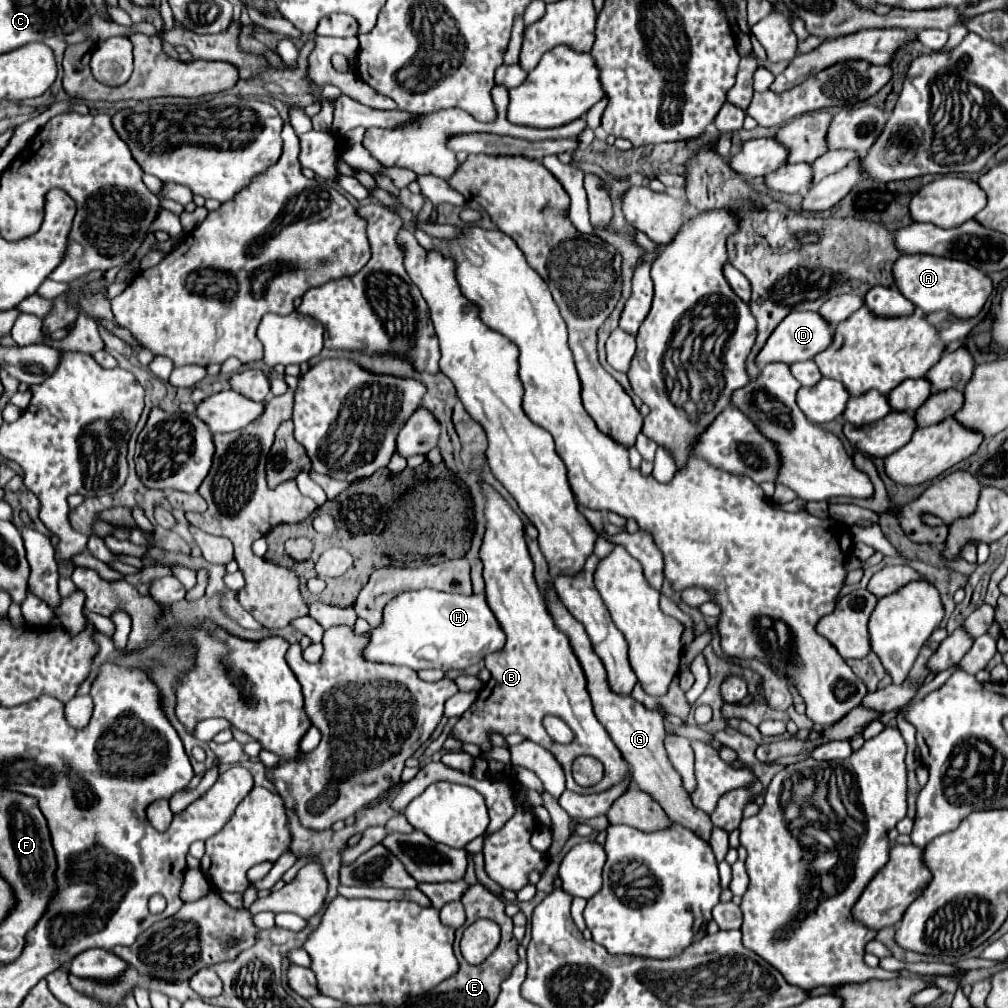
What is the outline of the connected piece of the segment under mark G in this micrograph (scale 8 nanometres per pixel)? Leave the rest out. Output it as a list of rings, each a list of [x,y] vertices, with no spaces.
[[[555,589],[549,591],[549,611],[557,623],[557,627],[561,631],[565,631],[565,635],[569,637],[569,641],[573,643],[573,651],[575,655],[579,657],[581,661],[581,667],[585,671],[585,677],[587,677],[587,691],[591,695],[591,701],[597,719],[599,723],[607,729],[607,733],[611,735],[613,743],[619,747],[623,759],[629,763],[629,769],[631,769],[631,775],[635,779],[635,785],[649,793],[663,809],[665,813],[669,815],[669,819],[677,825],[683,825],[687,829],[691,829],[695,835],[699,835],[701,839],[707,839],[711,837],[711,831],[713,831],[713,823],[709,819],[707,813],[703,813],[701,809],[693,807],[691,799],[689,799],[689,793],[685,791],[683,787],[683,781],[681,781],[681,775],[675,771],[675,767],[671,765],[669,757],[667,757],[667,751],[663,747],[663,739],[665,739],[665,729],[663,729],[663,717],[655,711],[649,711],[645,709],[641,703],[637,703],[633,697],[623,697],[623,695],[617,695],[609,689],[607,685],[607,673],[603,669],[603,663],[601,659],[593,653],[591,649],[591,641],[583,629],[583,625],[579,621],[573,619],[573,615],[569,615],[569,611],[561,605]]]

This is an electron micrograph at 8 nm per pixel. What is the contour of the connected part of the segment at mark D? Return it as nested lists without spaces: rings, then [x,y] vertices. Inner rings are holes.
[[[791,311],[781,323],[779,327],[773,331],[773,335],[767,339],[765,347],[761,349],[761,353],[757,355],[757,363],[759,367],[773,363],[773,361],[783,361],[783,363],[797,363],[797,361],[809,361],[813,359],[817,353],[825,351],[825,347],[829,347],[829,343],[833,341],[833,325],[827,323],[817,311]]]

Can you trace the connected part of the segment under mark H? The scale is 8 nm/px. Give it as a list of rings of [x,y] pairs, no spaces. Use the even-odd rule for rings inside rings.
[[[431,589],[407,591],[397,595],[385,605],[383,611],[383,625],[371,629],[371,643],[365,649],[365,657],[369,661],[391,663],[391,665],[407,665],[415,671],[421,669],[441,669],[441,671],[463,671],[469,665],[475,665],[485,659],[485,655],[503,649],[505,635],[503,629],[497,625],[497,619],[489,611],[485,595],[457,595],[457,593],[441,593]]]

